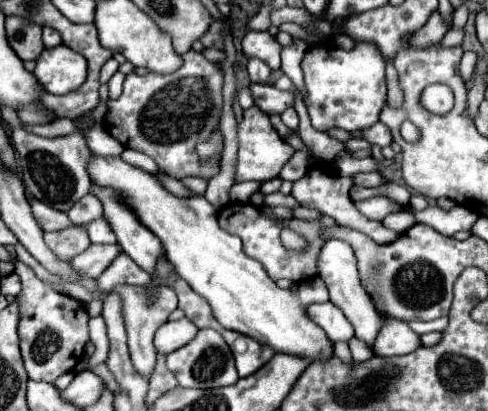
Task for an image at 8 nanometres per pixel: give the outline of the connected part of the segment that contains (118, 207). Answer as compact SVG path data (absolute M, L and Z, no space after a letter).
M91 185L91 193L103 203L105 217L109 219L117 235L117 243L123 247L123 251L153 279L159 277L157 263L161 257L165 257L165 247L161 245L161 241L153 233L149 233L149 229L145 229L137 221L137 217L133 217L133 213L125 209L125 205L121 205L111 189L97 189L95 185Z

